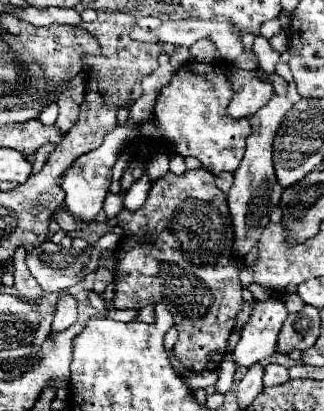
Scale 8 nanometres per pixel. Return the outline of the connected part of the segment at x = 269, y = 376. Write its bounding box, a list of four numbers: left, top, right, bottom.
[264,365,290,387]

